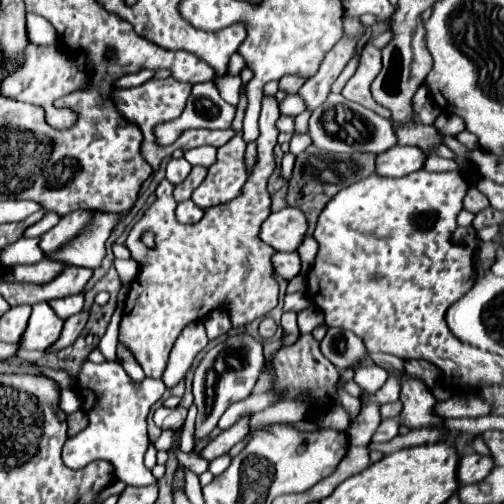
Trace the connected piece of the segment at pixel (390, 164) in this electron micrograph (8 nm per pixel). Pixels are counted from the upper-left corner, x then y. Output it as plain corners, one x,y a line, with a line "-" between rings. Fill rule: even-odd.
392,146
388,152
378,154
376,172
380,176
406,176
424,166
426,152
420,152
416,146

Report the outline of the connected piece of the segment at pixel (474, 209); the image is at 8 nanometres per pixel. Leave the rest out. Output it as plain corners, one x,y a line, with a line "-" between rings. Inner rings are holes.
470,186
470,188
468,188
468,194
466,194
466,198
464,198
464,210
472,212
472,214
478,214
480,210
484,210
484,208
488,208
488,206
490,206
488,198
486,198
482,192
478,192
476,186

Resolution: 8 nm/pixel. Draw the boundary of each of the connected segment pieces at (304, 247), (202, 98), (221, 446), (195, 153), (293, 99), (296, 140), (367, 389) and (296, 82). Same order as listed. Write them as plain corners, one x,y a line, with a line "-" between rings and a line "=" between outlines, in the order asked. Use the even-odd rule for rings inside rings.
306,236
306,240
300,244
300,248
298,248
298,252
300,252
300,258
302,258
302,270
306,272
306,270
310,270
312,266
306,266
306,264
314,264
314,246
318,246
316,244
316,240
314,240
314,236
=
194,84
182,116
154,128
158,144
172,144
188,128
230,128
236,108
220,98
216,84
=
248,414
242,416
232,428
224,430
220,436
216,436
212,442
208,442
206,448
200,450
199,455
211,461
222,456
222,454
226,454
234,444
238,444
238,442
242,442
242,440
246,438
246,434
250,432
250,424
248,424
248,422
250,422
250,416
248,416
-
212,446
214,446
214,450
212,450
=
200,146
200,148
194,148
194,150
188,150
184,152
184,158
192,164
192,166
204,166
204,168
210,168
212,162
216,162
216,148
212,146
=
290,94
286,100
280,102
280,114
286,114
286,116
298,116
300,112
304,112
304,102
300,100
298,94
=
308,133
294,135
289,144
289,151
295,156
302,153
312,143
=
364,364
358,368
358,372
354,374
354,382
362,388
362,396
360,398
368,398
368,396
374,396
386,382
388,374
384,368
376,366
376,364
=
284,76
280,80
280,88
286,90
286,92
298,92
304,84
304,78
302,76

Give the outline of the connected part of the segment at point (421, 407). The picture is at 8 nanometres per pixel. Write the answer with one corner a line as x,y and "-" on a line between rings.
406,372
400,376
400,400
404,404
404,410
400,414
400,424
408,428
426,428
426,426
438,426
442,420
432,414
436,398
428,390
428,386
408,376

